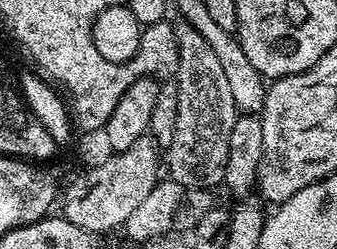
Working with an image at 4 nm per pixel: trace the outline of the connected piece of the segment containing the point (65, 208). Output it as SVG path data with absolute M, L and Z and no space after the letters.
M149 134L142 135L140 141L120 153L114 153L104 165L89 168L82 187L72 188L67 195L65 192L60 203L61 214L72 221L72 225L85 231L101 233L113 227L121 228L128 217L132 217L136 205L140 205L140 201L144 201L144 197L148 197L148 193L152 193L154 186L159 183L158 154L160 148L153 138Z

